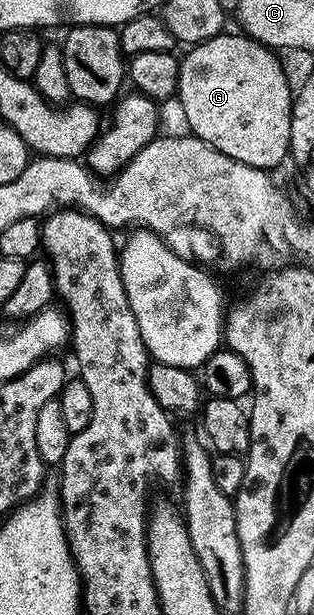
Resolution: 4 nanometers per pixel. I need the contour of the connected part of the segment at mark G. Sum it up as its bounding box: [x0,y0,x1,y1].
[176,34,294,170]

